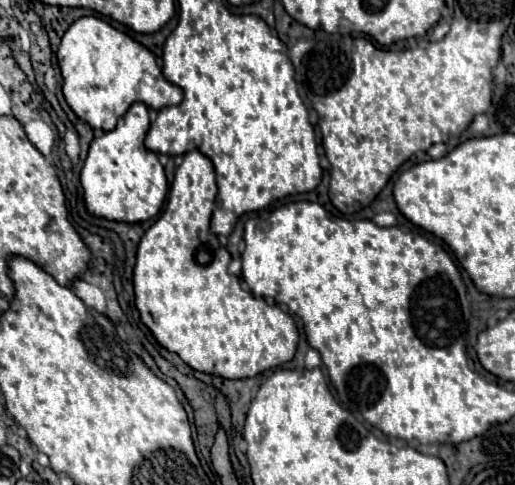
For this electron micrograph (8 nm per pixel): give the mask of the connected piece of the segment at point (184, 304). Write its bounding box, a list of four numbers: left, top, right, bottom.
[134,151,298,379]

